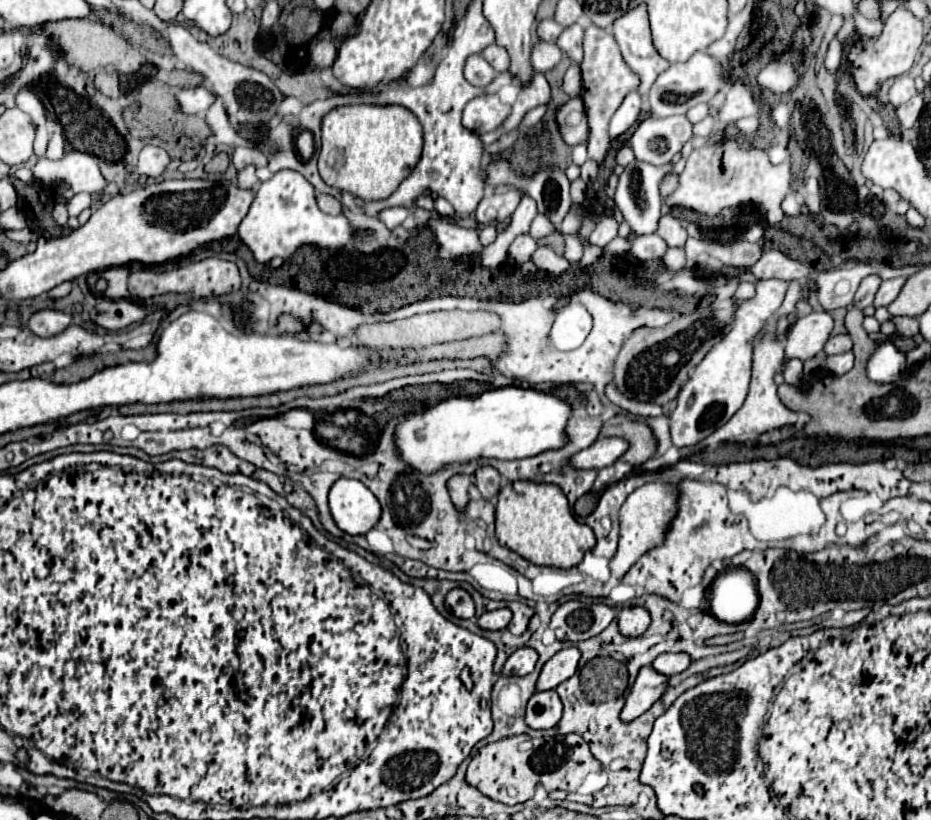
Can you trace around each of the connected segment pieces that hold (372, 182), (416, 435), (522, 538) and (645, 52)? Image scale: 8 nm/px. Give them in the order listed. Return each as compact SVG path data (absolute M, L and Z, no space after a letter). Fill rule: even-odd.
M340 106L324 116L318 170L322 180L362 200L388 198L422 154L422 126L402 106Z
M494 388L486 390L476 398L448 398L438 404L424 408L420 414L412 414L410 420L400 422L396 428L396 448L406 464L420 470L422 474L432 474L446 464L452 462L470 462L476 458L498 458L498 460L516 460L516 458L530 458L534 454L542 454L546 450L562 448L566 438L566 424L572 414L570 404L560 400L558 396L544 394L532 388Z
M480 466L474 472L476 488L482 498L490 500L498 494L496 502L496 538L502 546L520 554L538 566L556 566L572 568L582 556L594 548L596 538L590 526L576 522L572 516L566 494L554 484L536 484L526 480L508 482L500 488L500 474L492 466ZM500 490L500 492L498 492Z
M640 4L614 20L612 32L620 46L624 62L630 66L630 70L634 70L634 74L640 76L638 94L648 94L656 76L664 72L670 62L666 62L652 44L646 4Z

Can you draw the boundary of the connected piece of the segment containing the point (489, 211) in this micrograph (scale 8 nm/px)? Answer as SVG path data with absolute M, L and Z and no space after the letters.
M506 190L506 192L490 192L482 198L482 202L476 208L476 220L486 226L486 224L498 224L510 218L520 202L520 194L516 190Z

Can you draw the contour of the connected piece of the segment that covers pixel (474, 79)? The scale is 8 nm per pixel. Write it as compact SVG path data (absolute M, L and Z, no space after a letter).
M478 54L470 56L466 60L466 66L464 66L464 76L470 84L474 86L480 86L480 88L486 88L494 78L496 78L496 70Z

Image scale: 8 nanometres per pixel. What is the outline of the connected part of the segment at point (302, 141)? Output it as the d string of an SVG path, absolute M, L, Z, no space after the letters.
M302 130L296 140L294 140L294 148L298 152L298 156L302 158L302 162L308 162L314 154L314 140L312 140L312 132L310 130Z

